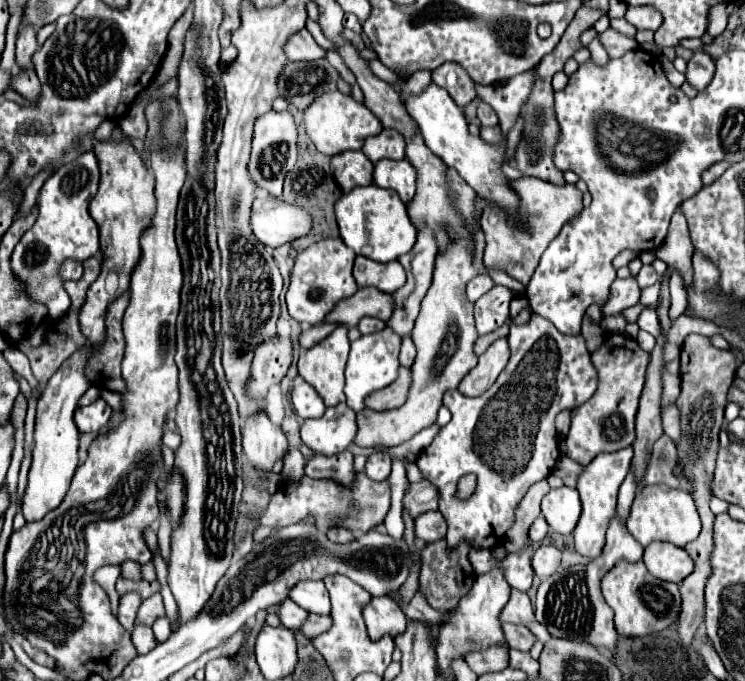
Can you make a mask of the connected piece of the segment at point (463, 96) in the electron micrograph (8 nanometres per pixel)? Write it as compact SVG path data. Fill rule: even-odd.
M447 62L447 64L441 64L439 68L435 68L433 82L437 86L443 86L459 108L465 108L477 96L471 76L467 76L467 70L455 62Z

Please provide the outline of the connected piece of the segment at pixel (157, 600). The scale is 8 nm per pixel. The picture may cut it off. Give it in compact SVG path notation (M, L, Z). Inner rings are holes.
M153 594L151 598L147 598L143 604L141 604L141 610L139 610L139 622L143 624L153 624L155 618L163 616L165 614L165 608L163 608L163 600L161 600L161 594Z

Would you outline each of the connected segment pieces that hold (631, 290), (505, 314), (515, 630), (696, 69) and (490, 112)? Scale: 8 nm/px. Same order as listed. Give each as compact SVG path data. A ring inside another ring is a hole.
M625 278L625 280L615 280L611 284L611 294L605 302L605 306L601 308L603 316L615 316L615 314L621 314L625 308L631 308L639 302L639 296L641 296L641 290L635 282L635 278Z
M493 286L487 294L483 294L475 302L475 324L477 324L477 334L485 336L509 318L509 302L513 298L513 292L503 286Z
M505 622L503 624L503 632L507 636L507 642L511 648L517 648L517 650L529 650L535 642L535 636L531 634L529 628L521 626L521 624L511 624L511 622Z
M695 52L695 56L687 62L685 76L693 88L703 92L709 86L709 82L713 80L713 72L715 72L713 58L707 56L705 52Z
M479 102L479 106L477 106L477 118L481 120L483 126L497 126L499 124L499 118L497 118L495 110L489 104L485 104L485 102Z

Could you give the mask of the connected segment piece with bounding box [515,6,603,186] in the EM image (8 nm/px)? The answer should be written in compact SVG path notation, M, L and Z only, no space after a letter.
M581 6L575 14L575 18L571 20L571 24L567 26L561 42L557 44L557 48L547 54L539 66L537 66L537 76L535 76L535 88L529 96L529 100L525 102L523 106L523 116L525 116L525 134L523 134L523 144L519 144L519 150L515 152L515 162L517 162L517 168L523 172L523 176L535 176L535 178L541 178L545 182L551 182L551 184L557 184L557 186L563 186L565 180L563 180L563 172L559 172L551 160L551 152L553 152L553 146L555 146L555 136L559 136L559 124L555 120L555 112L553 112L553 88L551 88L551 78L555 72L561 72L563 70L563 64L573 56L575 50L581 48L579 44L579 36L583 30L591 28L599 18L603 16L603 10L595 10L595 8L587 8L587 6Z

